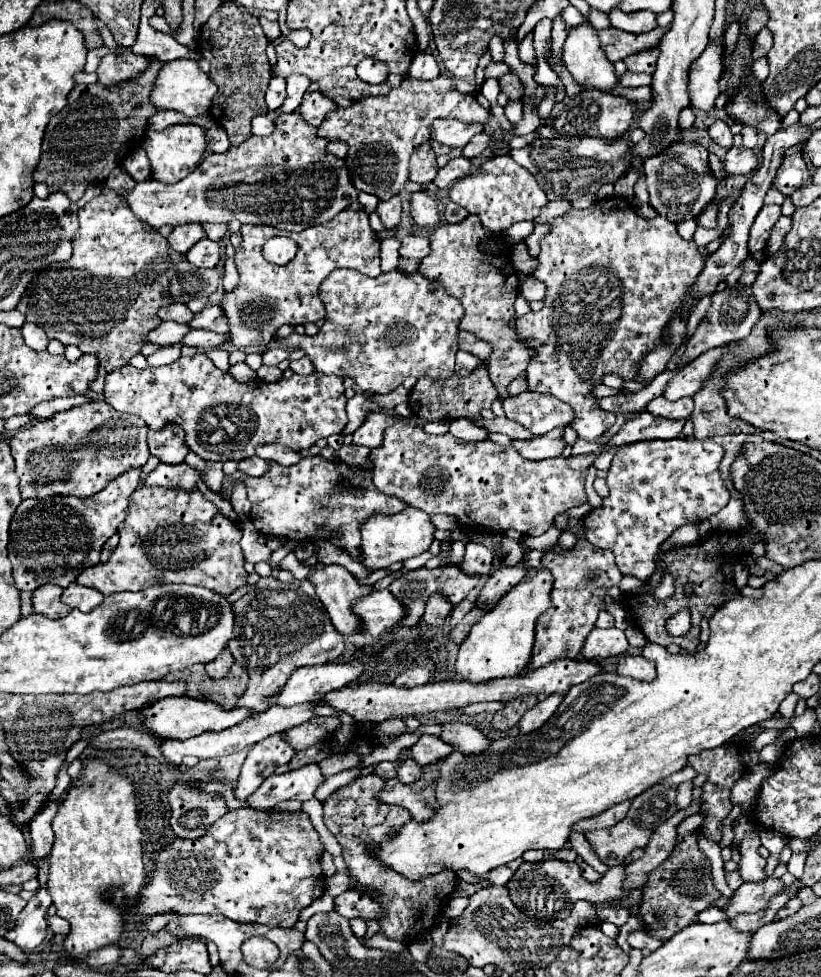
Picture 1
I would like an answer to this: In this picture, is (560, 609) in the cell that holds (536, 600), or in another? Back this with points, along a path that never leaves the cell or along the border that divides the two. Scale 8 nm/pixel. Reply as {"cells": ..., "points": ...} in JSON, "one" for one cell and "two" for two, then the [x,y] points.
{"cells":"two","points":[[528,671],[528,663],[531,663],[535,643],[537,620],[551,605],[554,578],[549,570],[543,568]]}

